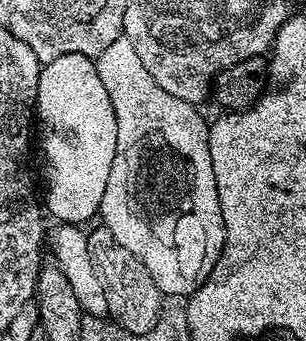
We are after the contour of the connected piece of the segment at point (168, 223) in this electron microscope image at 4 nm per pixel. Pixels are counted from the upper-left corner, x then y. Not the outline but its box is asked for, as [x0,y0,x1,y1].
[100,81,226,298]

